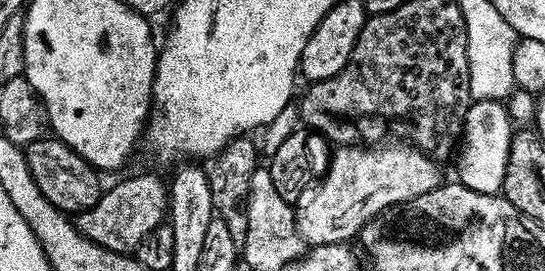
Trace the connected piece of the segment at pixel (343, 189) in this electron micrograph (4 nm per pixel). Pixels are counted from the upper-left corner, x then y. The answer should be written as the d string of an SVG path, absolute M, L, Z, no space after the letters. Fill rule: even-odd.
M411 144L348 145L341 145L337 149L341 150L333 156L328 166L328 175L317 188L316 195L312 199L309 197L295 211L297 232L309 247L347 243L355 239L360 229L376 214L391 206L403 206L441 185L440 170L436 167L439 165Z

